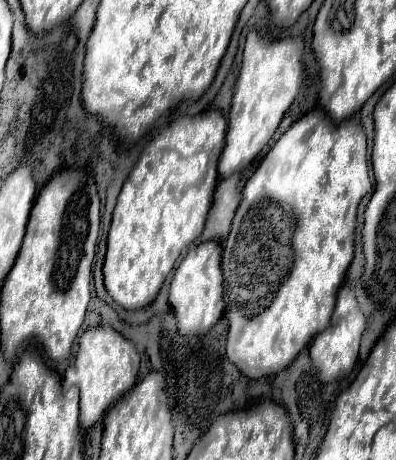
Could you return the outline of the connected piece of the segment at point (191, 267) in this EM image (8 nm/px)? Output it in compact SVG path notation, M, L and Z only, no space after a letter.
M210 240L200 246L194 246L180 266L174 272L170 284L170 306L178 320L178 332L186 336L206 334L222 316L224 300L222 300L222 268L220 268L220 246Z

